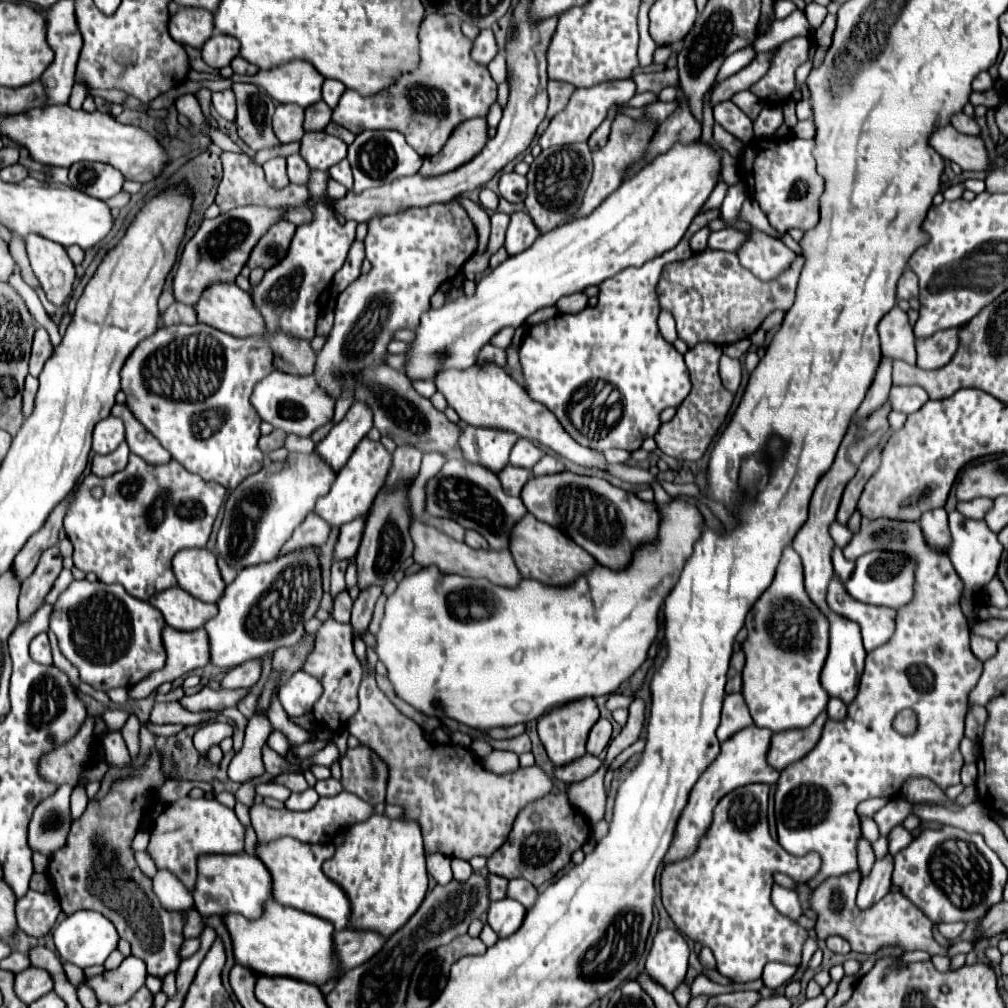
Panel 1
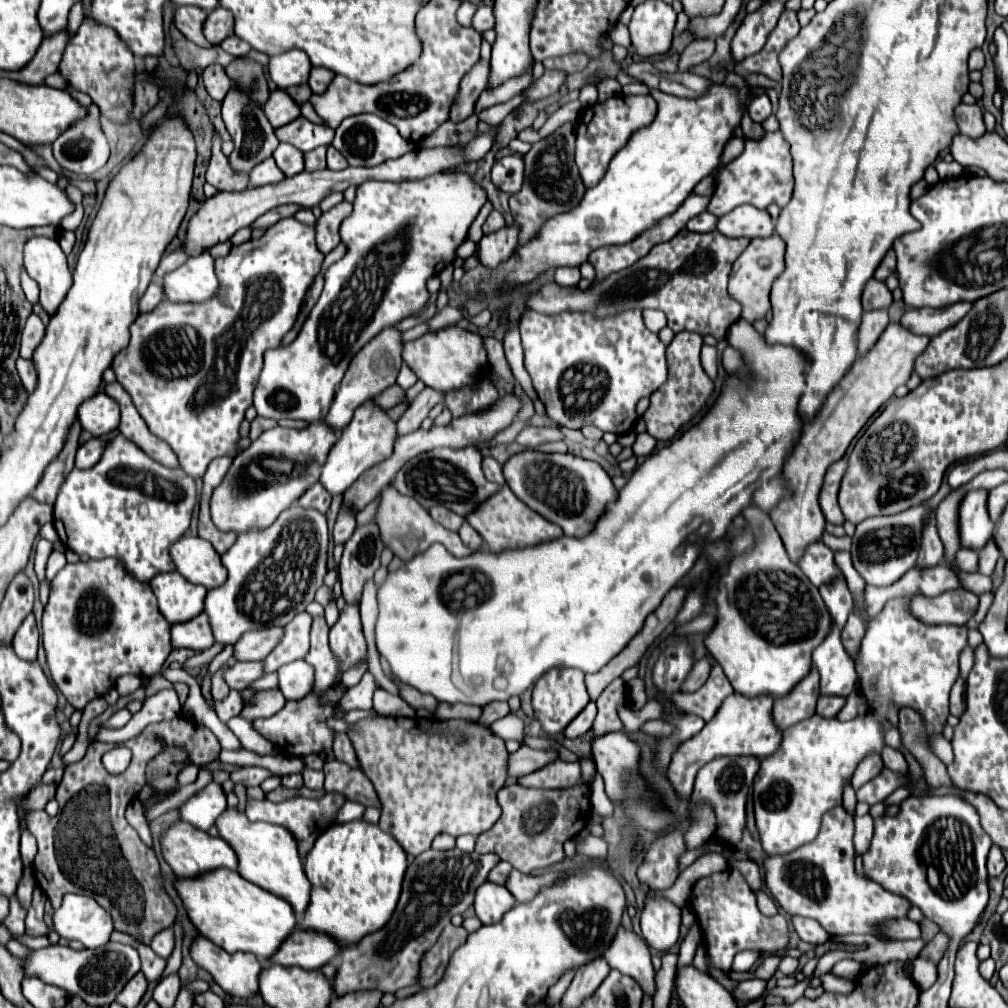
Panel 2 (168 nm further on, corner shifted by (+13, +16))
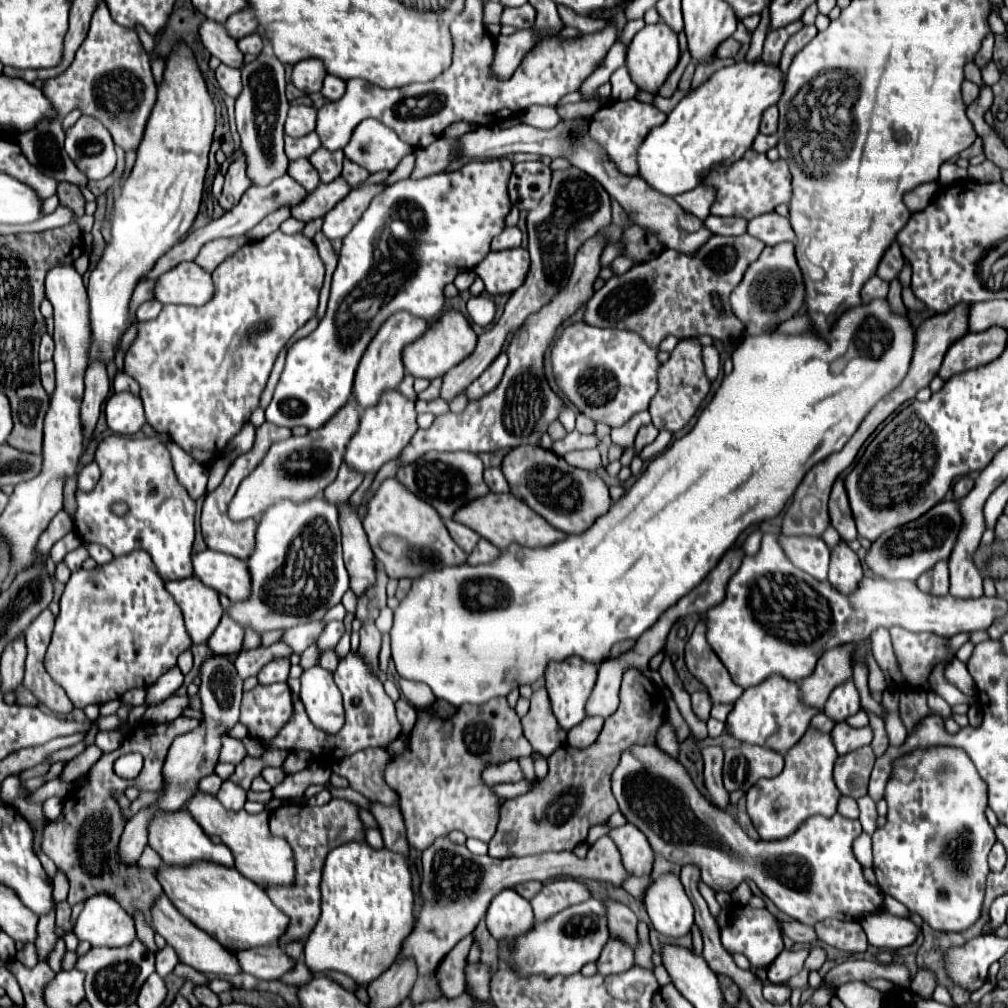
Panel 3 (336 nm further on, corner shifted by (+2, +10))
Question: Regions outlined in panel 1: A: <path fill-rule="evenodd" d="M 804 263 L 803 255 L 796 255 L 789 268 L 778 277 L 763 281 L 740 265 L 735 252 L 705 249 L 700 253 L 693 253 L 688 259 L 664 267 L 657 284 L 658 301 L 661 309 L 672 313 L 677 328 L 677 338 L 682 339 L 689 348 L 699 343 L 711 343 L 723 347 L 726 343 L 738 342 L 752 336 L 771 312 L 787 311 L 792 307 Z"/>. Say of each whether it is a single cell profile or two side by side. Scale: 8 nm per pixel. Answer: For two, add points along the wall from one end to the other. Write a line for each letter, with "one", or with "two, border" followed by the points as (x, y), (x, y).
A: one

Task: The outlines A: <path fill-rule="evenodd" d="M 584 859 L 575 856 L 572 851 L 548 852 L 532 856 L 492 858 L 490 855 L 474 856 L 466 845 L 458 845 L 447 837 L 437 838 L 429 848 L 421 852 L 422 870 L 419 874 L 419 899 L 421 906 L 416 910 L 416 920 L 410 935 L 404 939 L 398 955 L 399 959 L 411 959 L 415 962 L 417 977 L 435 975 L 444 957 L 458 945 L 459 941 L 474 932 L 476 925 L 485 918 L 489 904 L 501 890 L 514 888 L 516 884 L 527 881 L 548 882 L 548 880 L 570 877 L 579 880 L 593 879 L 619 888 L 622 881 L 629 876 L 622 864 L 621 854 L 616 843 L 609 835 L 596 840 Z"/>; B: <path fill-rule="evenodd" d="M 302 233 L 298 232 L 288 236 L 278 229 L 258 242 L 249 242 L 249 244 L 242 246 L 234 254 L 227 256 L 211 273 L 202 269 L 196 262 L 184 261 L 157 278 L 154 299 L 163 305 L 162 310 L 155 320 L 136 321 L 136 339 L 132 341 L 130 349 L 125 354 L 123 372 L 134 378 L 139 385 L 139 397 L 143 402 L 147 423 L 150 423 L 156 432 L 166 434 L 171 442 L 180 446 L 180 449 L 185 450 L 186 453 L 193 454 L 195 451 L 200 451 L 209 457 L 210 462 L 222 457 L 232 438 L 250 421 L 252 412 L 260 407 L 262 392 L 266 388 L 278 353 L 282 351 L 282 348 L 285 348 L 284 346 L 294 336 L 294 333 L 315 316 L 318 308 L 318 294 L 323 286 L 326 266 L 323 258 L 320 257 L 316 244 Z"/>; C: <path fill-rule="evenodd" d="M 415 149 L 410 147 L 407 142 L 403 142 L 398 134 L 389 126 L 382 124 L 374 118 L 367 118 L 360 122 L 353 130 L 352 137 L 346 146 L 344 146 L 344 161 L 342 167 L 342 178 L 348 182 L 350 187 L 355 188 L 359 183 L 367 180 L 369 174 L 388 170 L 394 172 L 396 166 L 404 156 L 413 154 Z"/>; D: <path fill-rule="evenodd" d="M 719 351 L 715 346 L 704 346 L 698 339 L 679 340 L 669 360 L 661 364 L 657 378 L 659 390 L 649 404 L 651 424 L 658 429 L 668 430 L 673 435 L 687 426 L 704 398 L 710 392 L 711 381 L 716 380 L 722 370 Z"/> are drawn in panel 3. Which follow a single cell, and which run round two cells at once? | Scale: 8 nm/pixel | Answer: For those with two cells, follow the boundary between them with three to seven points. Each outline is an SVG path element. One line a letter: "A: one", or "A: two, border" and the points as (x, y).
A: one
B: two, border (211, 273), (214, 293), (207, 302), (199, 306), (174, 303), (163, 305)
C: two, border (345, 157), (355, 161), (369, 173)
D: two, border (703, 347), (701, 350), (703, 368), (711, 380)

